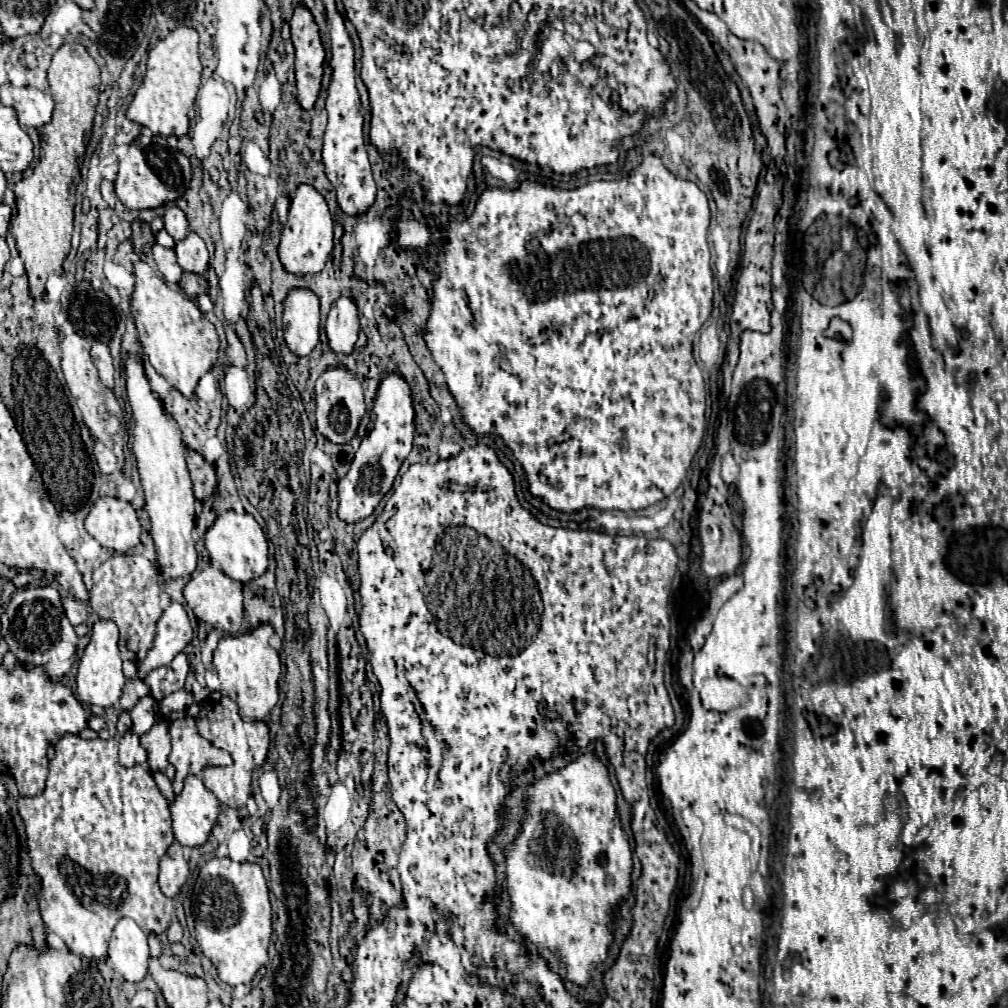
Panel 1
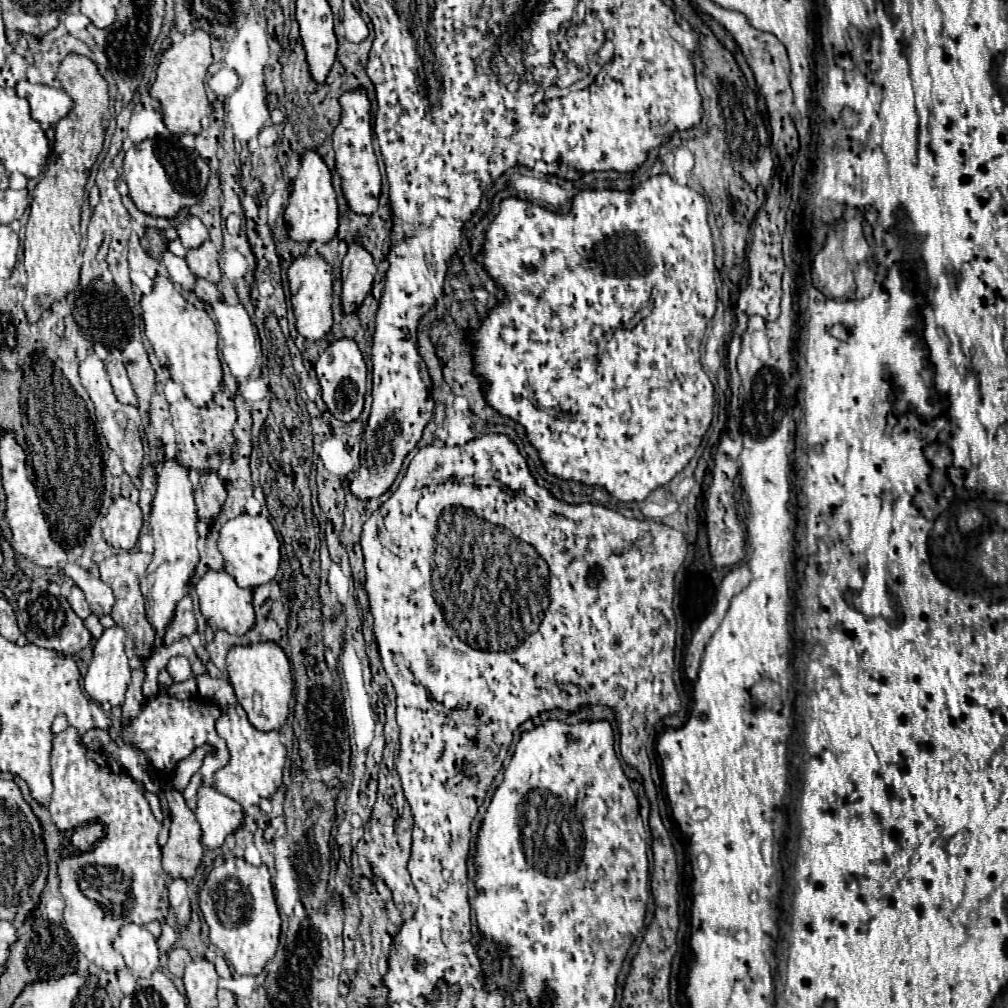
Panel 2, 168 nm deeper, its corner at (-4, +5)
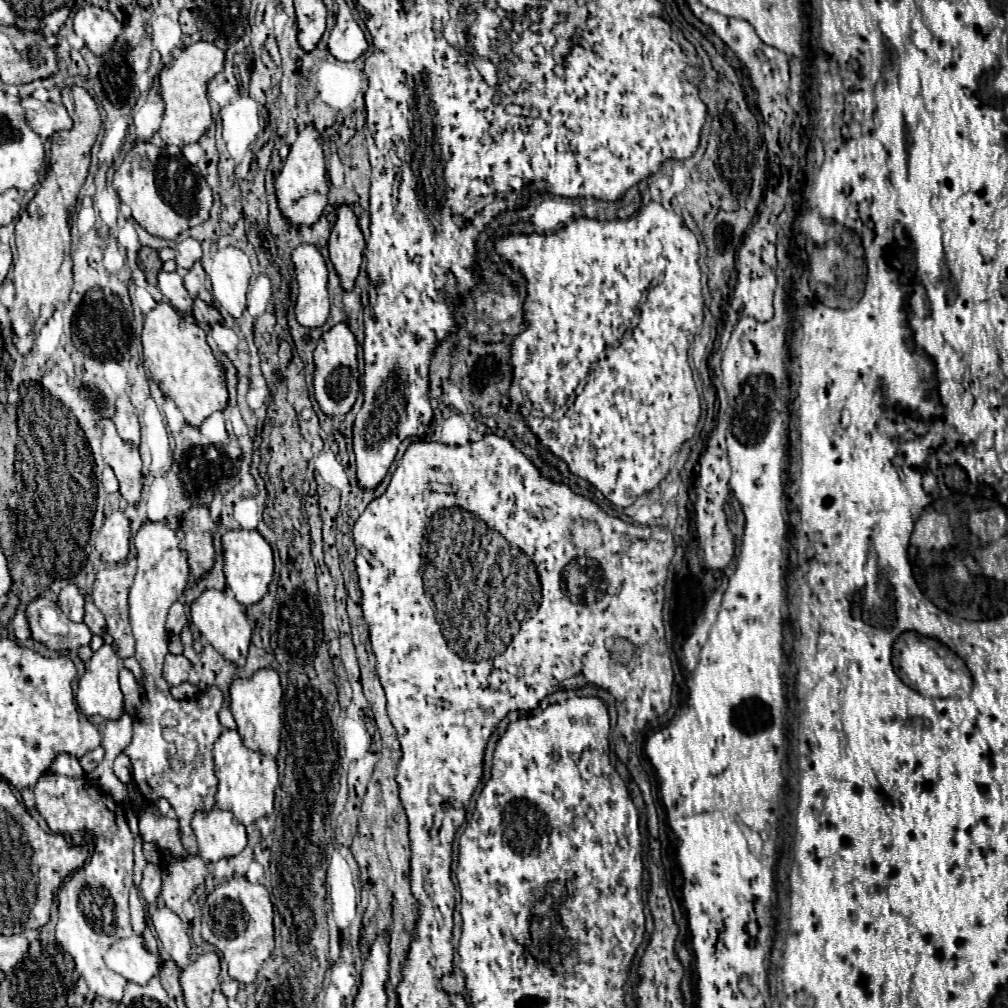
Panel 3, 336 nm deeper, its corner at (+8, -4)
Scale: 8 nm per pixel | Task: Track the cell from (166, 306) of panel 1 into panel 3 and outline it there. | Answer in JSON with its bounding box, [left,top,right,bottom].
[142,302,228,426]

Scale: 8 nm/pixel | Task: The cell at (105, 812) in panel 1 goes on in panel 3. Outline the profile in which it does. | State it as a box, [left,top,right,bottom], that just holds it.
[36,774,134,1002]

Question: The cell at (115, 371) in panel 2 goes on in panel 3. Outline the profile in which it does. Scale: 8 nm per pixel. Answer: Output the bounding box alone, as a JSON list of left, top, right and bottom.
[114,396,140,446]

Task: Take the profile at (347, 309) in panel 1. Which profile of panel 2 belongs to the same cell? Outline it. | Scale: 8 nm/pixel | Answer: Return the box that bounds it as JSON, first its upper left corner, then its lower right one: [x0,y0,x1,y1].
[340,245,376,313]

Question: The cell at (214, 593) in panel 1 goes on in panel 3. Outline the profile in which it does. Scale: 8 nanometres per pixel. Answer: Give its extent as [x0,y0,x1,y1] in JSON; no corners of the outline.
[190,590,252,666]

